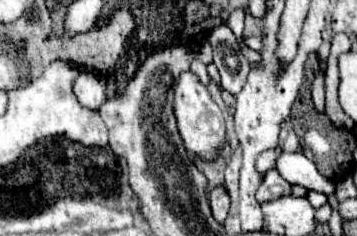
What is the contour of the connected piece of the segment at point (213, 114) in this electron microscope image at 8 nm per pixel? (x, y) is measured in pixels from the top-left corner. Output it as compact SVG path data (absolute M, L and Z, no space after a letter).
M182 71L178 75L176 87L174 87L174 117L176 117L178 133L184 141L184 147L200 159L206 159L206 161L216 159L224 143L224 115L220 107L212 101L206 85L202 85L192 71Z

